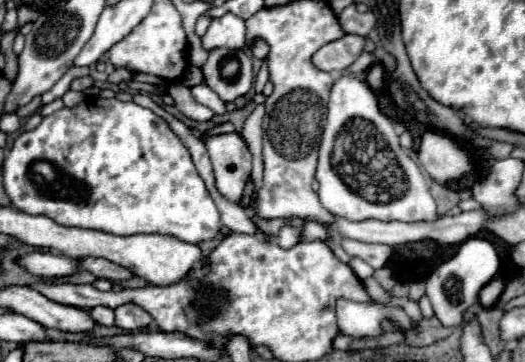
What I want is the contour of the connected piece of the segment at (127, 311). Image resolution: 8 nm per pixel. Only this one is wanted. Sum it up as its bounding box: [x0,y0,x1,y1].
[115,302,153,332]

